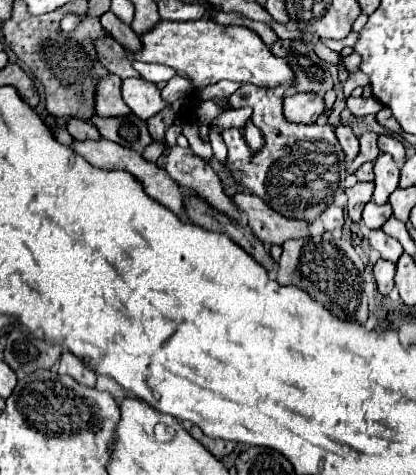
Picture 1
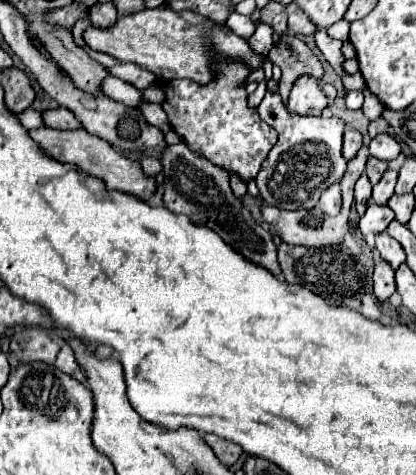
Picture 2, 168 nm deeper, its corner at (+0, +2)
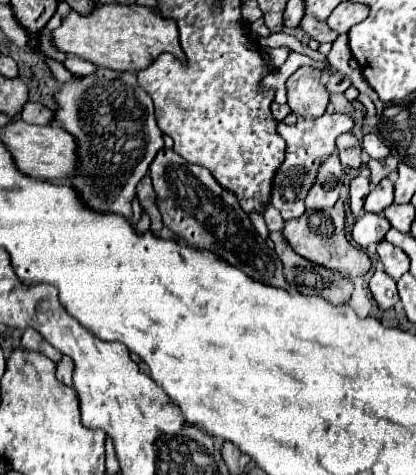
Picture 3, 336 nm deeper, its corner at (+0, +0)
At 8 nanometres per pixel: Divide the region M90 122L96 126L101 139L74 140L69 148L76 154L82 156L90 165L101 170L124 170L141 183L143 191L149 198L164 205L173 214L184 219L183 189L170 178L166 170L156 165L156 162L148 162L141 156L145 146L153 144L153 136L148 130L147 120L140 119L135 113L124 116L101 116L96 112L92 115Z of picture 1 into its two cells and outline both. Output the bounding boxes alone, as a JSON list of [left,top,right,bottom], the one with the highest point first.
[[90,112,153,154],[69,138,184,219]]

